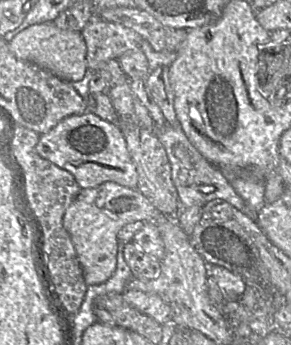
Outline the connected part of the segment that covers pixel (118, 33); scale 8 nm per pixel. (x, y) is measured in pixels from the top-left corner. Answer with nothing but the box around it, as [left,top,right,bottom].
[82,16,142,71]

